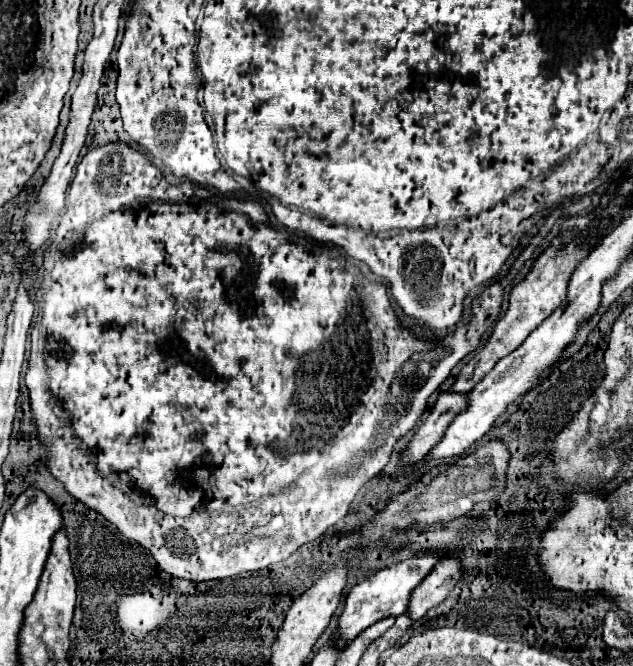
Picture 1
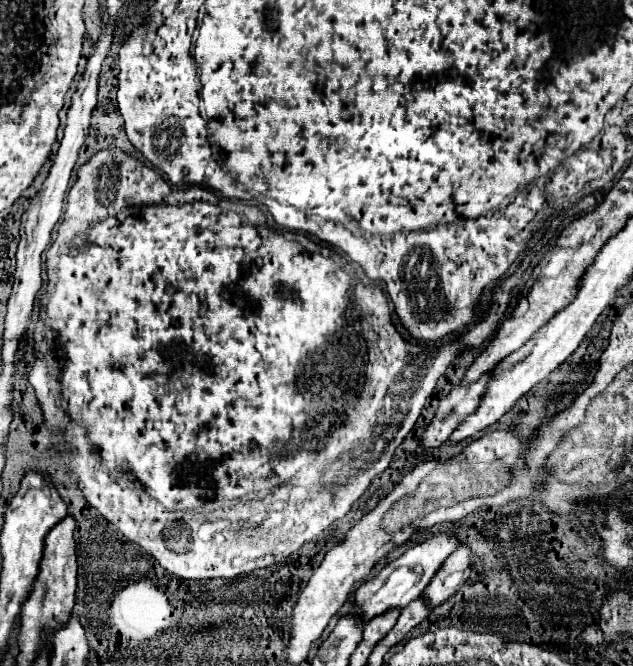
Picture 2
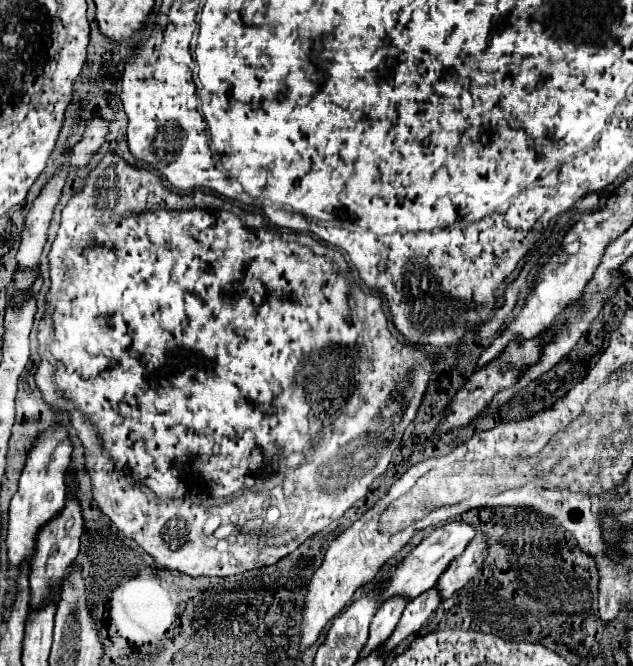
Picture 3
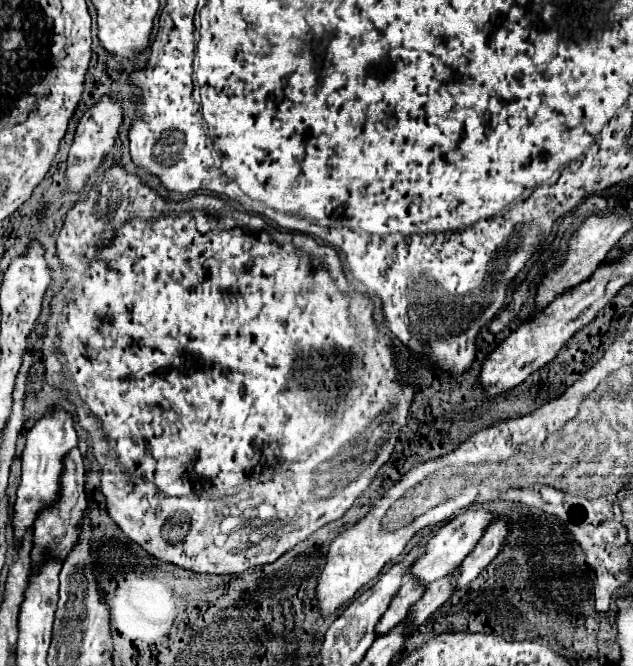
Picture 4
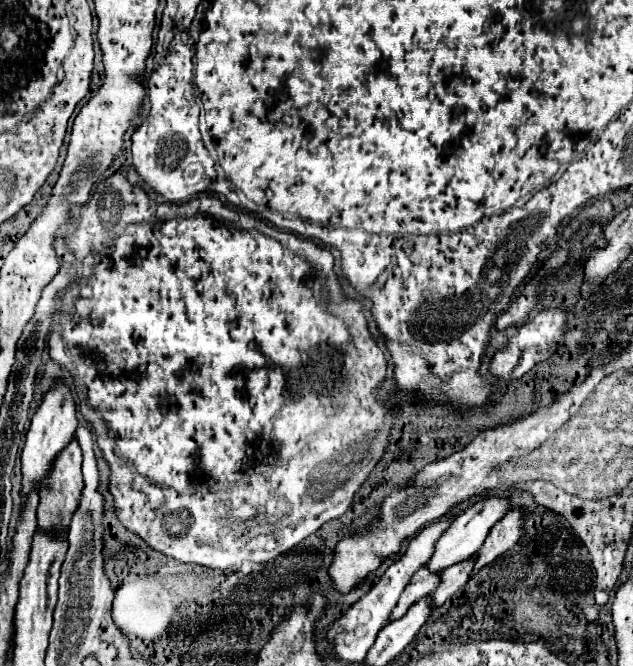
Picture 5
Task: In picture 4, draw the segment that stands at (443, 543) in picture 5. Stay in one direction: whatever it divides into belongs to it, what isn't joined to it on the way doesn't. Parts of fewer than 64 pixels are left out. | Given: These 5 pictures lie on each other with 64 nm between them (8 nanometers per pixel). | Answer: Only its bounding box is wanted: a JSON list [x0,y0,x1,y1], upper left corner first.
[408,510,492,586]

